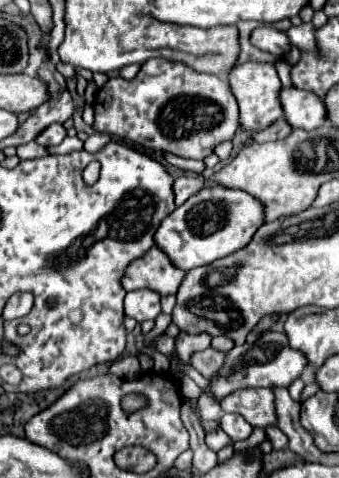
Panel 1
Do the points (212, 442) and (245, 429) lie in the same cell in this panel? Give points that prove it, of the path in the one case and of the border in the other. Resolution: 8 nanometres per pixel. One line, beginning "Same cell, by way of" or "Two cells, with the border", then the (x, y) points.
Two cells, with the border (219, 427), (223, 431), (225, 431), (225, 433), (234, 442)

